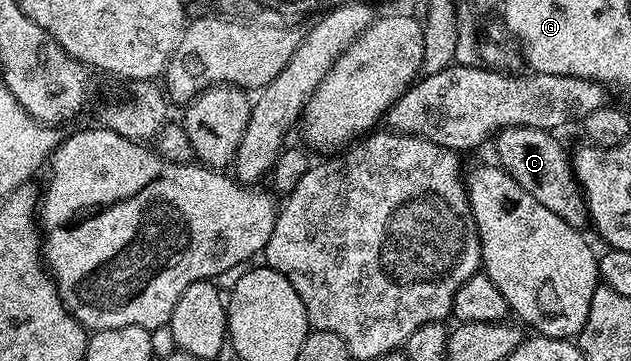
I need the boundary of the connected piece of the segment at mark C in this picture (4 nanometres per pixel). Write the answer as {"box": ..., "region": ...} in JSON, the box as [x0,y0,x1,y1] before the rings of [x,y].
{"box":[493,126,587,228],"region":[[[508,126],[495,136],[493,145],[495,144],[498,156],[495,162],[508,172],[511,180],[519,184],[519,188],[523,188],[523,192],[535,196],[535,200],[539,200],[543,208],[551,208],[555,216],[567,220],[567,224],[581,228],[587,222],[585,196],[581,193],[576,174],[573,173],[570,151],[565,150],[556,138],[552,131],[530,126]]]}

